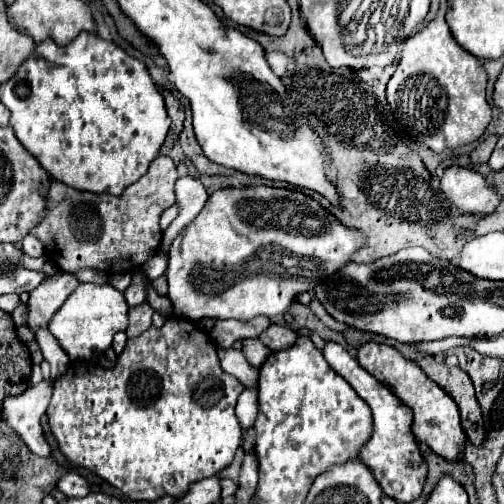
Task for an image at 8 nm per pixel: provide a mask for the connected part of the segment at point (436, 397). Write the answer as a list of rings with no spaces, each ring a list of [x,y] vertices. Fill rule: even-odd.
[[[367,342],[359,348],[357,360],[373,378],[377,378],[381,384],[391,388],[393,394],[415,412],[413,434],[419,442],[425,442],[427,446],[431,446],[431,450],[437,456],[445,458],[447,462],[459,462],[461,460],[461,452],[463,452],[461,446],[467,442],[467,436],[461,428],[457,404],[451,400],[449,394],[445,394],[433,380],[429,380],[425,376],[425,372],[415,362],[405,360],[393,346]]]

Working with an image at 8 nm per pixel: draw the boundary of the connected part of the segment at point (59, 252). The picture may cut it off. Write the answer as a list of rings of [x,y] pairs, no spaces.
[[[157,156],[147,174],[131,184],[121,196],[83,192],[83,206],[79,190],[55,180],[49,188],[47,216],[31,230],[31,234],[43,240],[47,260],[51,260],[61,272],[75,274],[83,268],[95,268],[115,274],[135,270],[159,252],[159,218],[175,204],[175,180],[177,168],[173,160],[169,156]]]

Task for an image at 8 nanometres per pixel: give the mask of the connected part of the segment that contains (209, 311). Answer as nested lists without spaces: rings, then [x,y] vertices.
[[[255,186],[255,188],[225,188],[225,190],[217,190],[213,192],[207,202],[205,208],[197,214],[197,220],[193,220],[193,224],[189,224],[189,228],[185,228],[185,232],[181,232],[181,236],[177,236],[175,246],[171,244],[169,248],[169,266],[167,266],[167,280],[169,280],[169,300],[173,302],[175,314],[187,320],[201,320],[201,318],[235,318],[235,320],[251,320],[255,316],[267,316],[273,318],[277,314],[285,314],[289,304],[295,300],[295,294],[299,292],[307,292],[311,290],[317,280],[321,282],[321,278],[331,276],[333,272],[337,272],[341,266],[345,266],[351,258],[353,252],[357,252],[361,246],[365,244],[365,236],[359,230],[351,230],[345,228],[343,224],[339,224],[327,210],[323,210],[313,198],[301,194],[301,192],[293,192],[287,188],[269,188],[269,186]]]

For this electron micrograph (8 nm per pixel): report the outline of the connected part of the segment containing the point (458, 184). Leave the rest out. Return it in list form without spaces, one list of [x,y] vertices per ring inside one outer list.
[[[463,166],[445,168],[441,190],[449,202],[471,214],[491,214],[501,202],[495,186],[489,184],[485,176]]]

